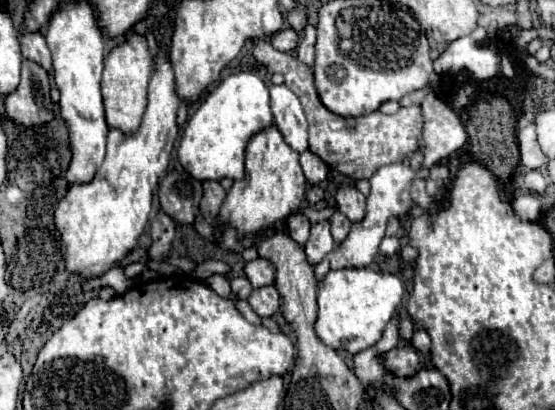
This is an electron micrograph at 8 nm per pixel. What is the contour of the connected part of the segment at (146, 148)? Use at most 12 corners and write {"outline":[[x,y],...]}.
{"outline":[[169,56],[131,136],[55,210],[65,270],[97,278],[137,246],[179,132]]}

